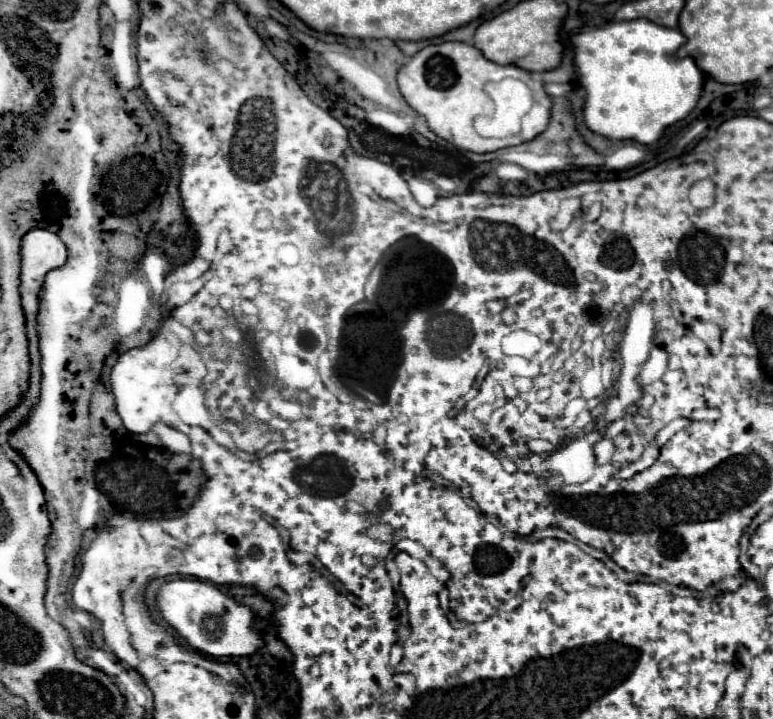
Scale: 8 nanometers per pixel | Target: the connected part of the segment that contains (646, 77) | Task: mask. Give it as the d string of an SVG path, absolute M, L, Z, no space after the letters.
M647 19L611 21L603 27L585 27L573 37L577 85L585 91L585 123L591 131L607 139L633 139L643 145L655 143L663 129L687 117L699 101L703 89L703 73L691 57L671 57L683 43L685 35L677 29L655 25Z

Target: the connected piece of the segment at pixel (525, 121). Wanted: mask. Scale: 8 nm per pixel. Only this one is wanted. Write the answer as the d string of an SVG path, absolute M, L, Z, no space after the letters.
M467 43L427 45L401 67L397 83L405 101L427 119L435 135L473 153L533 141L551 121L553 103L541 81L517 65L489 61Z

